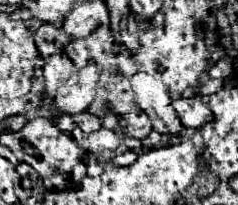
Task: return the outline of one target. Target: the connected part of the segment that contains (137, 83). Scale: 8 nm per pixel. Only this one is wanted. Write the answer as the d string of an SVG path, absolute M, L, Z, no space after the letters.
M135 73L131 85L137 93L141 111L147 113L153 129L159 133L183 133L185 125L173 109L173 95L159 73Z

